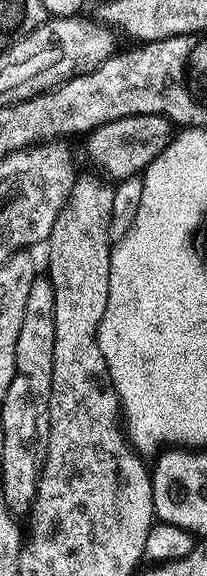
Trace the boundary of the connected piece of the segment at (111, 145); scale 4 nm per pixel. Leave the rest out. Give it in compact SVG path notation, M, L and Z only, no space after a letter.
M131 115L103 123L84 138L85 153L89 161L98 169L102 178L116 183L128 177L144 174L150 163L165 150L171 140L171 123L166 117L155 115Z

